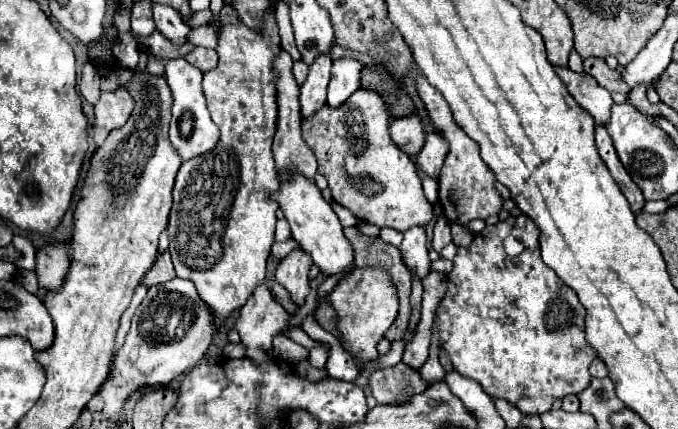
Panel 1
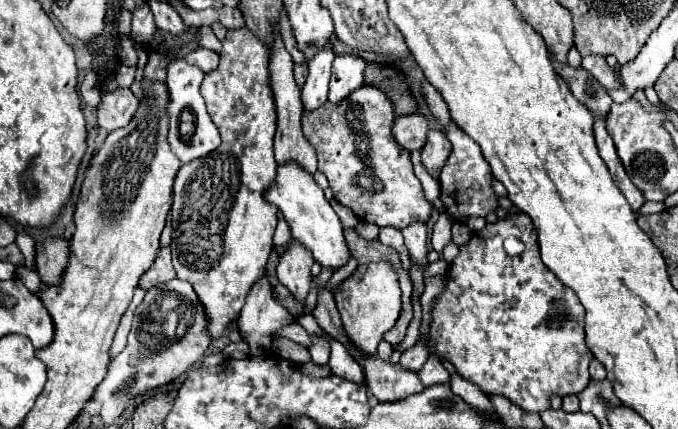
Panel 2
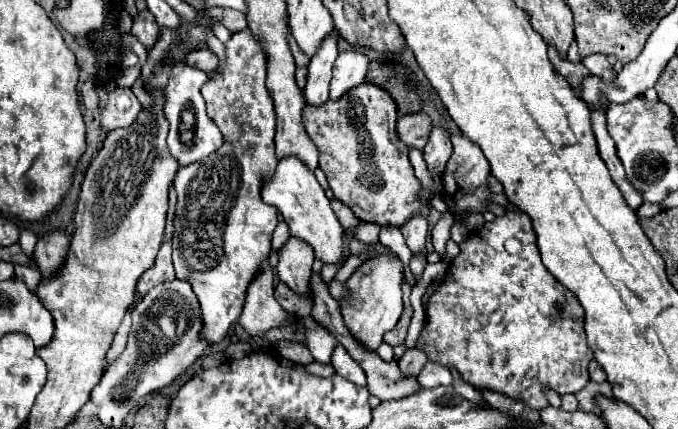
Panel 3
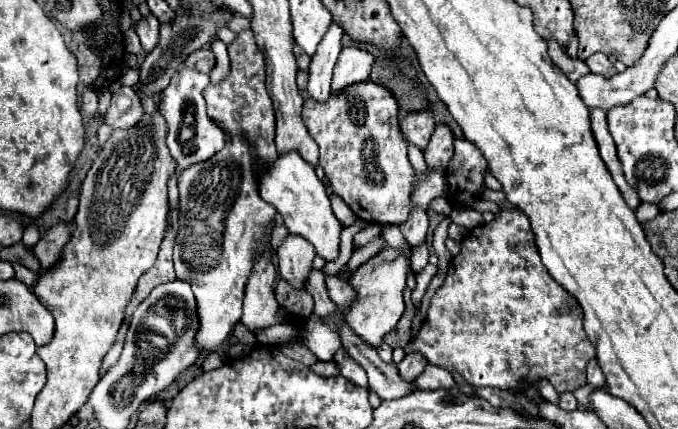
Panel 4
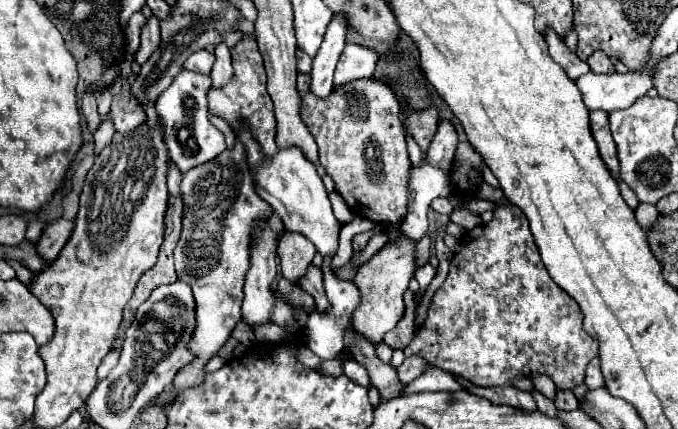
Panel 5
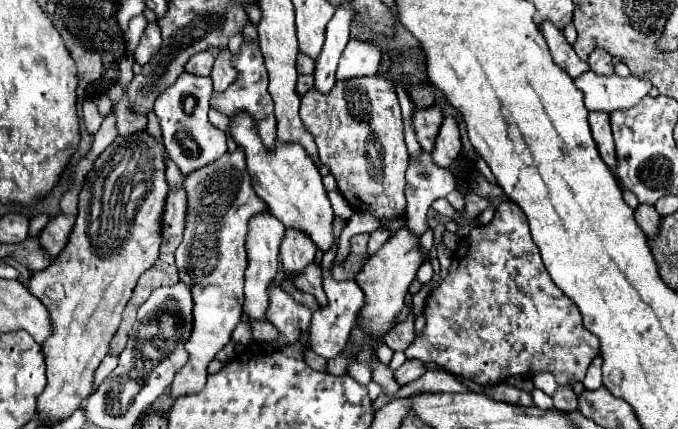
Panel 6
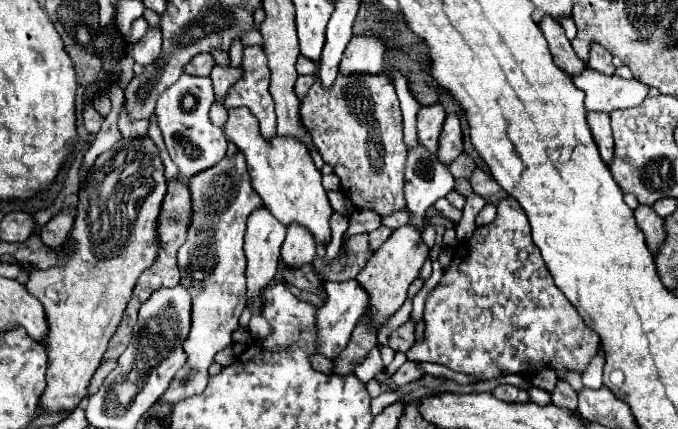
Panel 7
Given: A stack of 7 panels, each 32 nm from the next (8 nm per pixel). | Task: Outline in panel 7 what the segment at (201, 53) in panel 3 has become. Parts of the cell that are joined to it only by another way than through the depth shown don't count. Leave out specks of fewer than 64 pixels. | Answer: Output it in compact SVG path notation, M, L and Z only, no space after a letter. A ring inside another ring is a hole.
M198 54L184 66L184 72L190 76L210 76L212 68L214 68L212 54Z

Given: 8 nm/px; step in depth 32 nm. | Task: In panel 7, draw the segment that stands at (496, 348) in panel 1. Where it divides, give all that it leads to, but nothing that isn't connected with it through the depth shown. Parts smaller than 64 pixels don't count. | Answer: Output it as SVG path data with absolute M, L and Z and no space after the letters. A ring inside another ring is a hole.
M512 196L498 202L498 214L492 224L478 228L468 242L456 248L440 284L426 298L424 326L424 342L408 350L408 360L444 364L454 372L474 374L482 380L492 380L500 374L534 374L542 368L582 372L600 350L600 336L584 326L584 318L554 284L540 250L530 238L528 218Z

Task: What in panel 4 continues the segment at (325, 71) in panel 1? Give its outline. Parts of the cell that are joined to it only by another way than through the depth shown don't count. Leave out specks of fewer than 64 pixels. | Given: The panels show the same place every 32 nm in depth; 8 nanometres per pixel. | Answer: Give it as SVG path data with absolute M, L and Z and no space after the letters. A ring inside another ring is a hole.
M332 22L328 32L324 34L324 40L320 42L316 54L312 56L310 64L310 80L308 80L308 96L314 100L322 102L330 96L332 88L332 70L336 66L336 60L342 52L342 38L344 38L344 28L340 28L338 22Z

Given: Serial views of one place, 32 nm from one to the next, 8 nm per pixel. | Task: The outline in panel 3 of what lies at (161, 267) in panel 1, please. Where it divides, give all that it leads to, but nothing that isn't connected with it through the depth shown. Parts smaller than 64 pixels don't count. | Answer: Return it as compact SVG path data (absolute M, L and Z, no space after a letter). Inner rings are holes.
M164 240L154 266L138 280L138 292L140 296L146 296L156 284L170 282L174 278L176 276L174 276L174 266L172 266L172 242Z

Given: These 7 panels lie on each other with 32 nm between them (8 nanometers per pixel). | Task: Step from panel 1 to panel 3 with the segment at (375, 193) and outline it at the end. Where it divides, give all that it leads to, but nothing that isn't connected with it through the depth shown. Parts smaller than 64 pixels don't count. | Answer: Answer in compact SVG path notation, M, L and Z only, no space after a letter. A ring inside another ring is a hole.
M358 84L340 100L328 100L316 108L306 104L302 120L308 136L320 152L320 168L338 200L342 200L362 222L380 226L402 226L416 212L428 216L428 206L418 200L420 182L408 160L408 148L396 136L396 102L374 84Z

